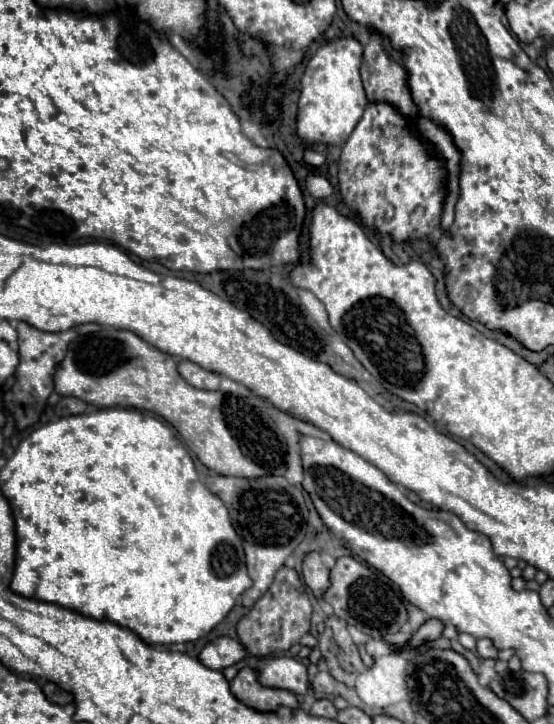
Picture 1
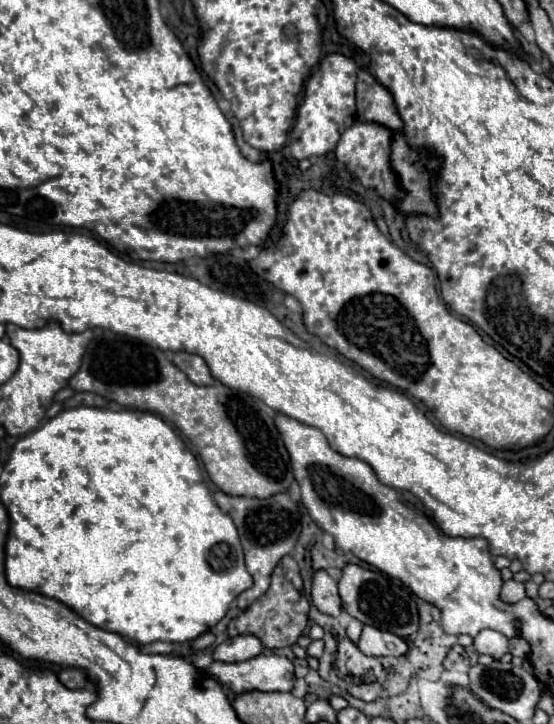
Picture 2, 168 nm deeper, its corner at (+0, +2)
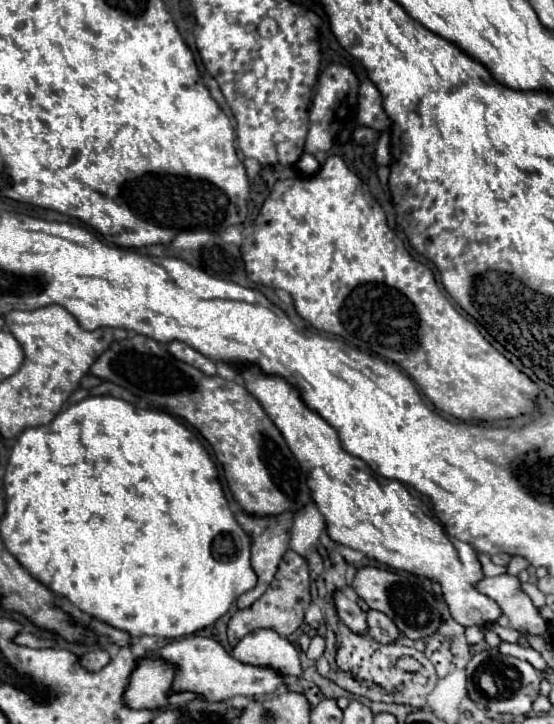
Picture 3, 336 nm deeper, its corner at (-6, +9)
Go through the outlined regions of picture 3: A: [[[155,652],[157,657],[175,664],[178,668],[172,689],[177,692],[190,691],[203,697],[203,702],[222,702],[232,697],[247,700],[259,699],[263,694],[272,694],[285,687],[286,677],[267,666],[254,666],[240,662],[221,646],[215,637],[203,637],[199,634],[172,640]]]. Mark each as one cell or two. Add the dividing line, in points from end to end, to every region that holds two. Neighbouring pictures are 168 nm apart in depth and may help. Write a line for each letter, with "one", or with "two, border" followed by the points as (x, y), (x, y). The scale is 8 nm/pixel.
A: one

